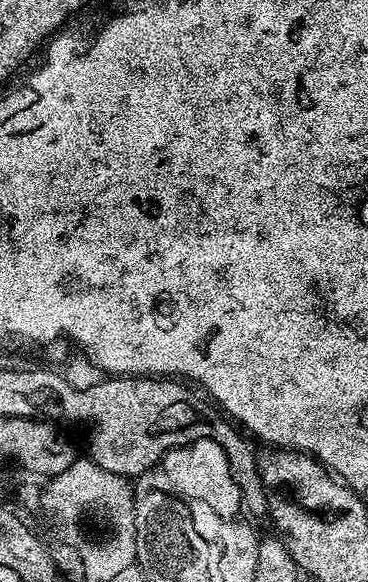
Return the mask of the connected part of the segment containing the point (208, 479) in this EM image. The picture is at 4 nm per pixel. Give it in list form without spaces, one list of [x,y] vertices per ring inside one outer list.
[[[207,437],[191,438],[182,445],[177,445],[169,450],[166,454],[163,454],[162,460],[158,463],[158,467],[153,468],[151,473],[155,480],[155,486],[158,489],[163,488],[166,492],[173,494],[174,496],[180,496],[184,499],[189,499],[198,503],[203,503],[208,507],[212,507],[217,514],[220,514],[222,518],[226,520],[233,520],[237,518],[237,513],[241,512],[241,497],[239,495],[239,489],[235,485],[235,481],[231,477],[231,471],[228,468],[223,468],[222,473],[215,473],[213,463],[207,461],[205,458],[209,455],[210,449],[215,446],[212,439]]]

